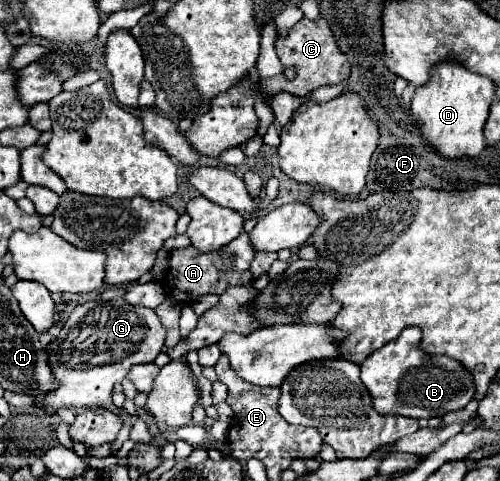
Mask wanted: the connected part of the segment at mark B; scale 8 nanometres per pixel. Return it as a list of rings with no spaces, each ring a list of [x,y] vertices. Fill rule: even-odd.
[[[408,327],[398,339],[374,351],[360,365],[362,383],[372,395],[374,409],[380,413],[396,413],[414,419],[430,419],[448,411],[462,409],[474,397],[474,377],[456,359],[446,355],[428,355],[420,347],[420,327]],[[416,351],[426,357],[426,367],[416,367]]]

